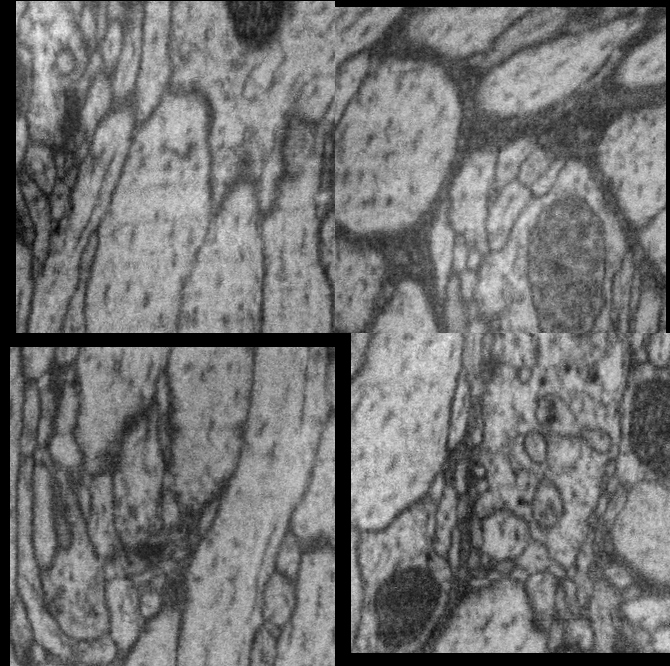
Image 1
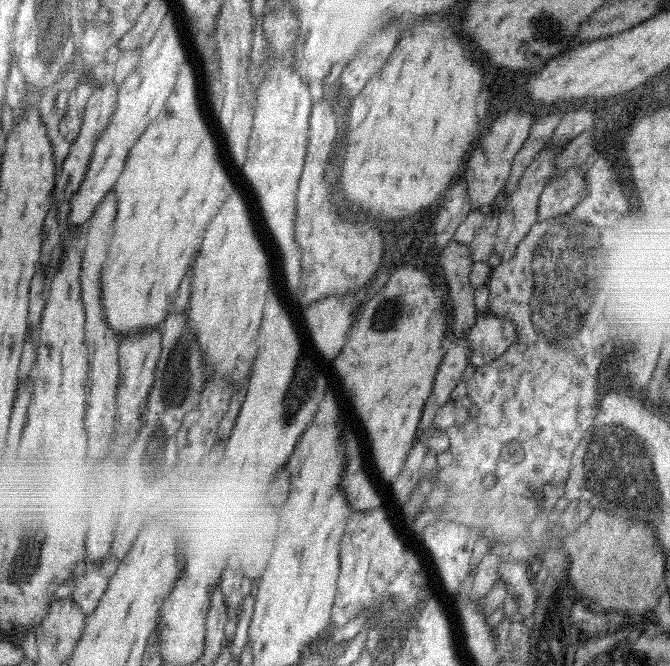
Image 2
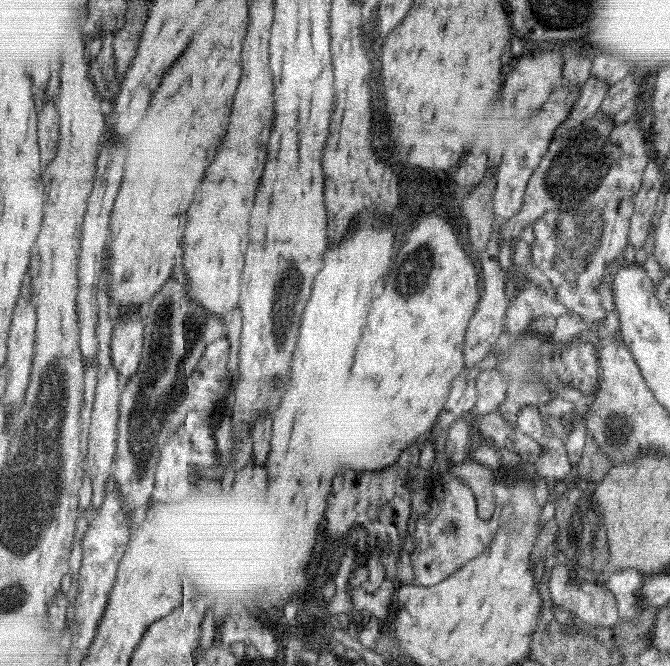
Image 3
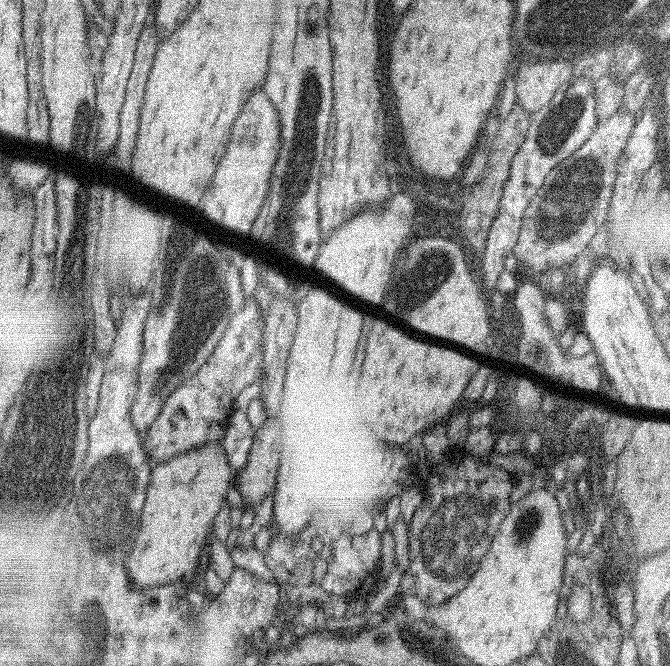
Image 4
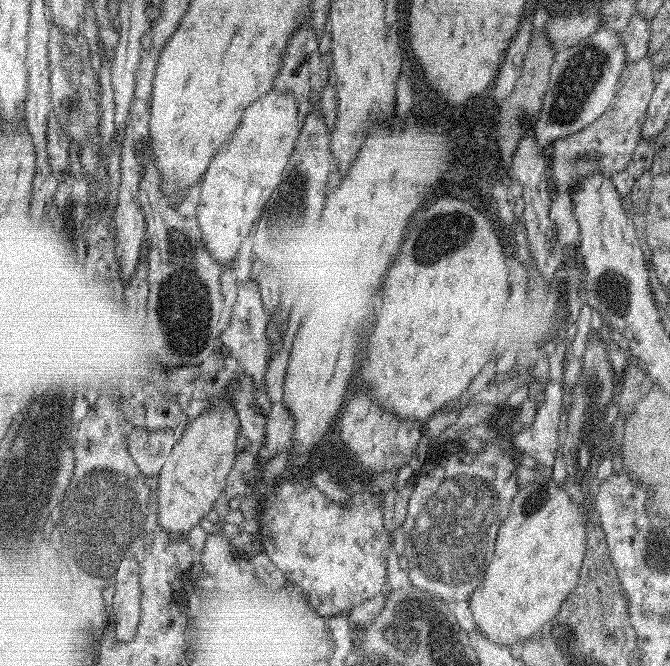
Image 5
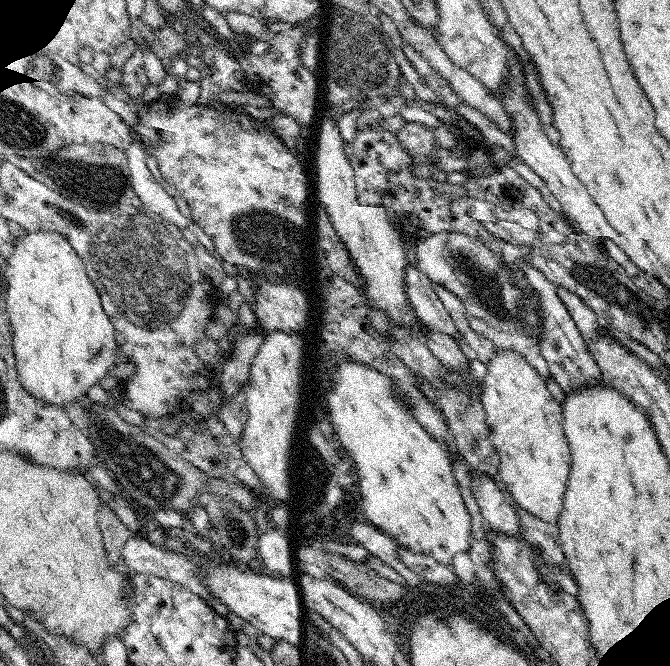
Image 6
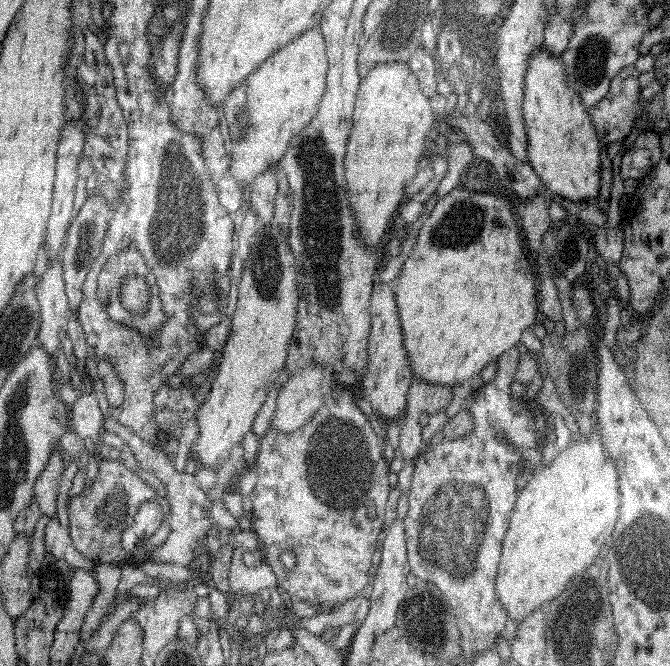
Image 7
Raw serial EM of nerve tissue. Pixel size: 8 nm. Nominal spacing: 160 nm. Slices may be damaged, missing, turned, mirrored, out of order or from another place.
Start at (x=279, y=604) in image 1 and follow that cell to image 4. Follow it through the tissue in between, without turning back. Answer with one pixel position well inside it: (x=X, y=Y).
(x=260, y=476)

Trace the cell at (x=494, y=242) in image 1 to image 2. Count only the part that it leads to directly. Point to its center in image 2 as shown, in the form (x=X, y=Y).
(x=517, y=220)

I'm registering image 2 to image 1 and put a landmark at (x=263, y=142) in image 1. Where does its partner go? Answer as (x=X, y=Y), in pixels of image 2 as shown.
(x=244, y=143)

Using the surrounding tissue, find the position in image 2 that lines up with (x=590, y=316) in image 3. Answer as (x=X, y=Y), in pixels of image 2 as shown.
(x=578, y=339)

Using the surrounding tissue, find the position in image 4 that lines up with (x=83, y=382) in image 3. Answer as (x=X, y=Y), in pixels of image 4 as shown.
(x=89, y=348)

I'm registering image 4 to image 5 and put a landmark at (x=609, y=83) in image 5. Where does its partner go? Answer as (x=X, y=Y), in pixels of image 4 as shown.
(x=599, y=108)

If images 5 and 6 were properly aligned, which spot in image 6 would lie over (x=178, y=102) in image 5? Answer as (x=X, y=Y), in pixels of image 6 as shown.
(x=618, y=409)

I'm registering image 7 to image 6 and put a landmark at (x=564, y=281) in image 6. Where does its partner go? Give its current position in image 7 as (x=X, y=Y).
(x=132, y=218)

